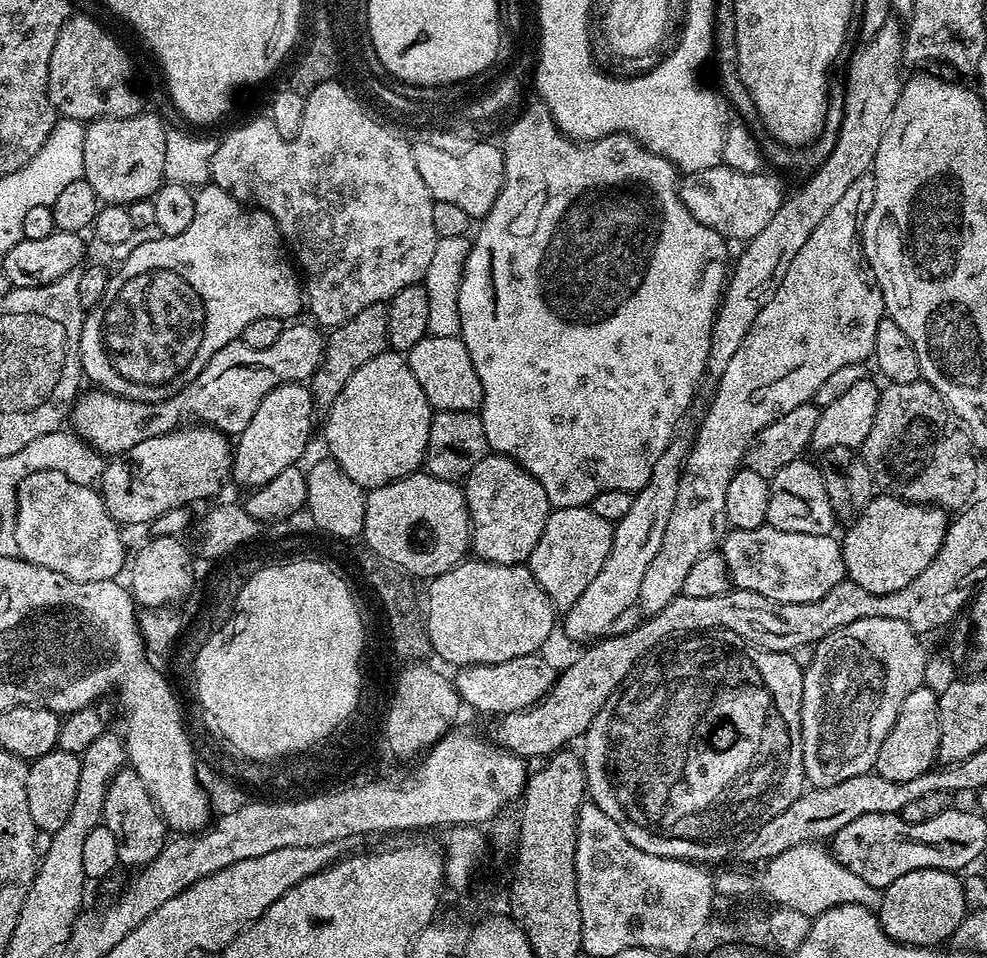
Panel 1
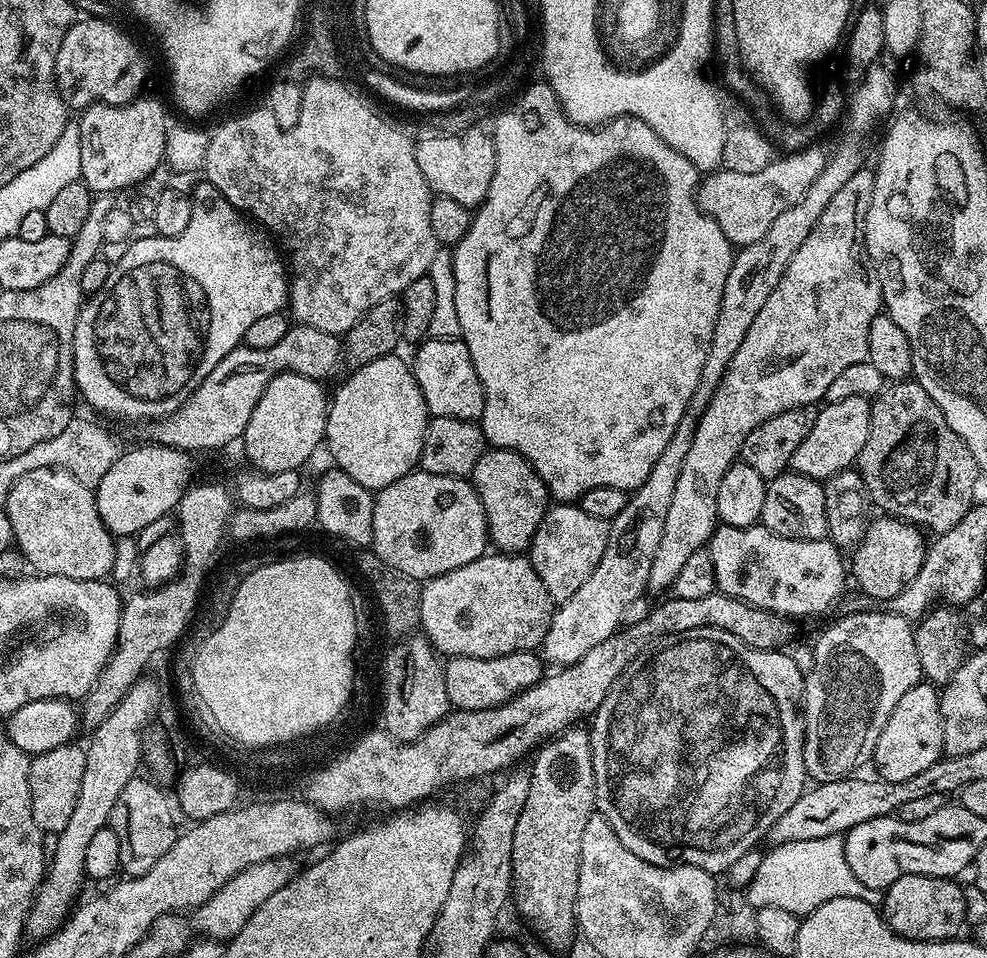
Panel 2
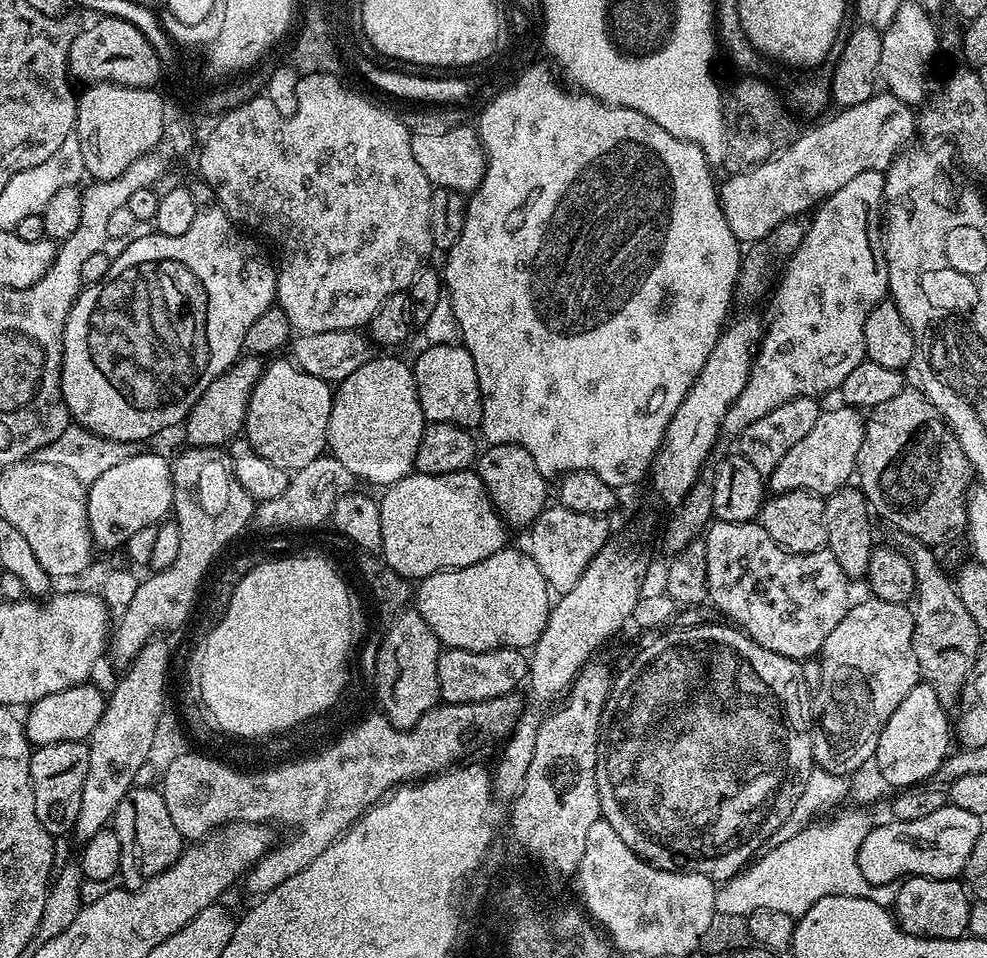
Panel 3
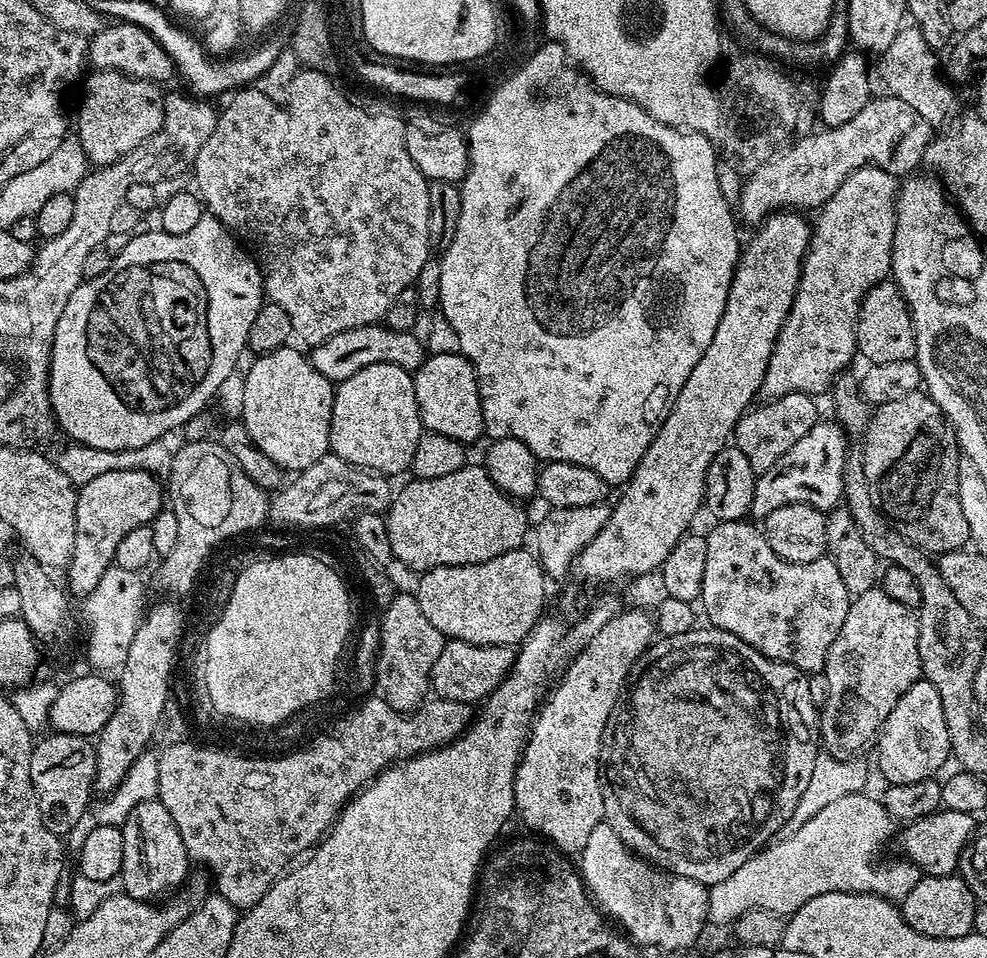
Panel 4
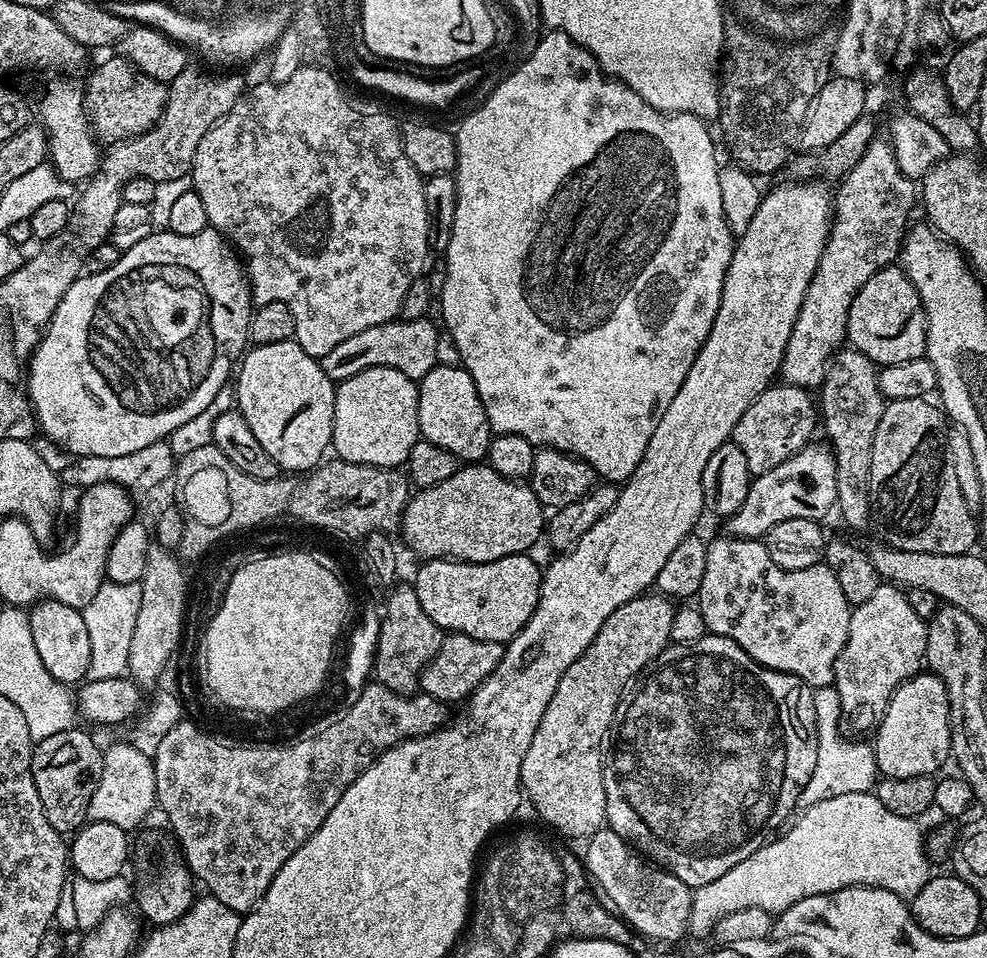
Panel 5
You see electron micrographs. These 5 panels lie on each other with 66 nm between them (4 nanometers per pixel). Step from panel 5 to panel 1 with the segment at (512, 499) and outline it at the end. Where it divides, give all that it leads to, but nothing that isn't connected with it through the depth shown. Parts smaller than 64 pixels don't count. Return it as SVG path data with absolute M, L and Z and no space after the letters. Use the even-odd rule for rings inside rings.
M421 470L371 489L366 498L369 501L368 540L371 541L372 547L384 556L407 564L412 571L441 576L469 555L472 546L472 514L468 511L464 489L457 481L443 480Z

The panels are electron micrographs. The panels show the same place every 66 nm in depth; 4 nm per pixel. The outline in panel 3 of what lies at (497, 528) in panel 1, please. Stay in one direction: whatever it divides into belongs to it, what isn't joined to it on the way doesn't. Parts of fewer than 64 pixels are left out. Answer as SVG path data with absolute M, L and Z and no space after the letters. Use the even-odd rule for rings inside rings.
M488 444L479 453L474 470L482 478L492 499L492 505L500 513L501 520L509 529L527 529L537 520L550 500L550 484L534 466L534 458L513 444ZM549 484L549 488L548 488ZM548 500L548 501L547 501Z

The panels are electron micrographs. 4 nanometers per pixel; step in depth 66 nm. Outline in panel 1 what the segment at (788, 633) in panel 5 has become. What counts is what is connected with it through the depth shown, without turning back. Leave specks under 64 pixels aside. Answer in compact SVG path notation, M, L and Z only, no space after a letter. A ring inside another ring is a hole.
M765 522L754 530L725 531L719 552L724 555L732 588L754 590L774 602L818 602L846 578L841 541L832 534L794 534Z

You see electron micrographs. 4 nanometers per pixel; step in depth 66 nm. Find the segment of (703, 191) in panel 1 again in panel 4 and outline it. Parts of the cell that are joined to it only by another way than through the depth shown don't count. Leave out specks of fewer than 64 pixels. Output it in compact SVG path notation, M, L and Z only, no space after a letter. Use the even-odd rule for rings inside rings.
M877 95L866 106L862 106L862 110L858 110L858 114L850 118L850 122L842 122L842 126L813 131L811 135L798 139L791 147L777 151L768 161L763 162L758 170L748 174L743 181L745 184L740 188L739 219L743 223L745 220L746 223L752 224L751 226L759 226L775 212L805 210L804 208L818 210L830 199L834 190L838 190L838 186L842 186L842 182L846 182L846 178L850 178L850 174L854 174L860 168L871 166L886 170L897 178L907 177L919 169L916 167L921 167L924 151L928 149L933 139L933 124L926 122L926 118L918 114L918 110L906 106L906 102L893 96Z

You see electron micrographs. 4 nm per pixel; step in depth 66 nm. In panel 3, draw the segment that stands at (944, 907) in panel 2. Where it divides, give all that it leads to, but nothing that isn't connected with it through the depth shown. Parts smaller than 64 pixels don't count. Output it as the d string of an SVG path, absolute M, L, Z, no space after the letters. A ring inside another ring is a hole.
M909 876L899 881L894 915L901 930L911 936L921 936L923 940L958 940L967 933L969 907L970 893L959 879L939 880L929 876Z

